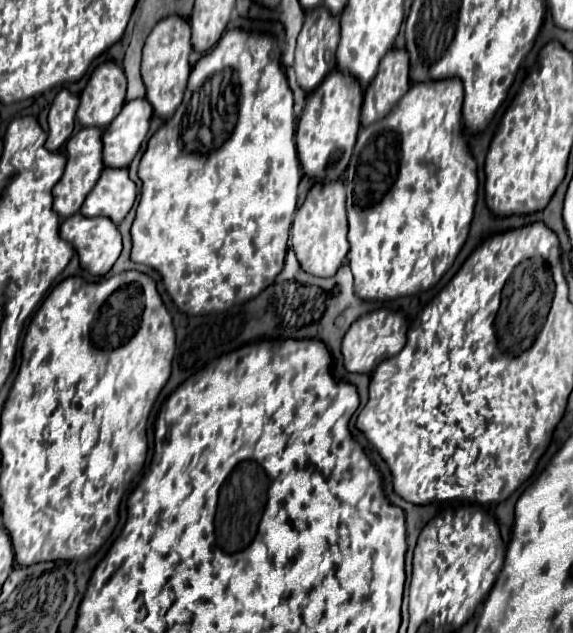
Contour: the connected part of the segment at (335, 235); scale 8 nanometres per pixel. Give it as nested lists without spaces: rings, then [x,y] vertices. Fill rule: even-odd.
[[[341,181],[315,183],[305,203],[297,209],[291,227],[291,247],[303,271],[315,277],[331,277],[345,263],[349,251],[347,243],[346,189]]]

